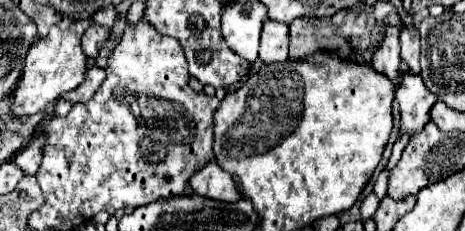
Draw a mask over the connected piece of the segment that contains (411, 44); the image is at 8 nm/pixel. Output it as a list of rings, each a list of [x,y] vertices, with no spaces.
[[[406,27],[400,33],[400,57],[410,73],[420,73],[420,33],[416,27]]]

